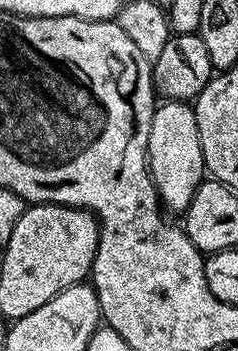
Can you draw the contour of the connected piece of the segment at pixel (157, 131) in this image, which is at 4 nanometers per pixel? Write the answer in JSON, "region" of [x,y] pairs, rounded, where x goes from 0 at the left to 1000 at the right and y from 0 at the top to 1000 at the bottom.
{"region":[[[681,285],[647,308],[626,387],[626,496],[681,587],[714,610],[773,610],[819,544],[870,504],[853,419],[836,419],[836,350],[819,350],[798,291]]]}

